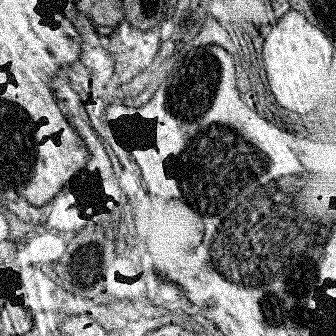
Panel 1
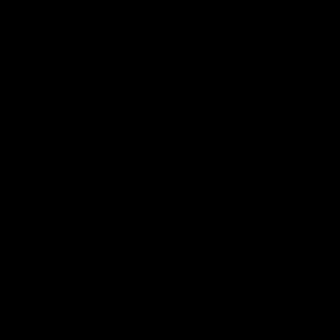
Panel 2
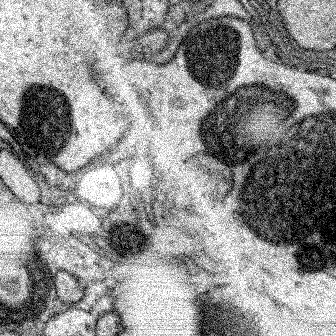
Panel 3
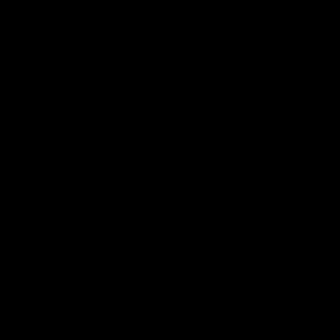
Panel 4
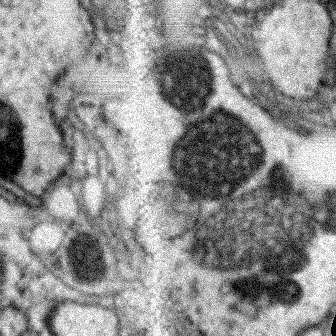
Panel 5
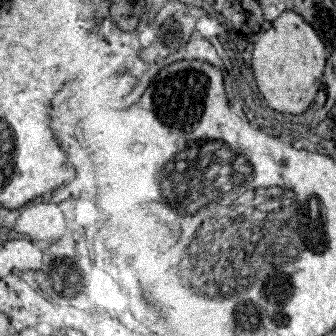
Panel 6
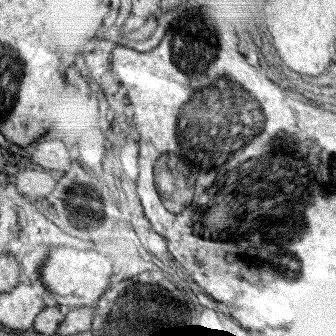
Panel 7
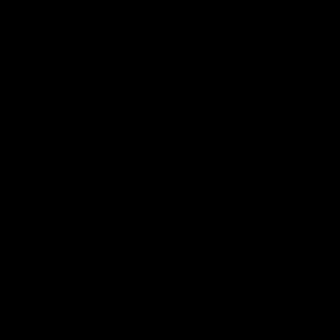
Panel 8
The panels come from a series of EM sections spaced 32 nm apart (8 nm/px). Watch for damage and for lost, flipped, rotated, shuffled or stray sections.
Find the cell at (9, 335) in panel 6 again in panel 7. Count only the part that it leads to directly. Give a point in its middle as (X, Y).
(5, 272)

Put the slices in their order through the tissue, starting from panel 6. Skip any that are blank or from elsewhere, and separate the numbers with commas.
6, 3, 1, 5, 7

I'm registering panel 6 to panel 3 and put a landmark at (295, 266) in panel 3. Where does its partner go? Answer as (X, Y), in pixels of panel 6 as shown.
(227, 324)

